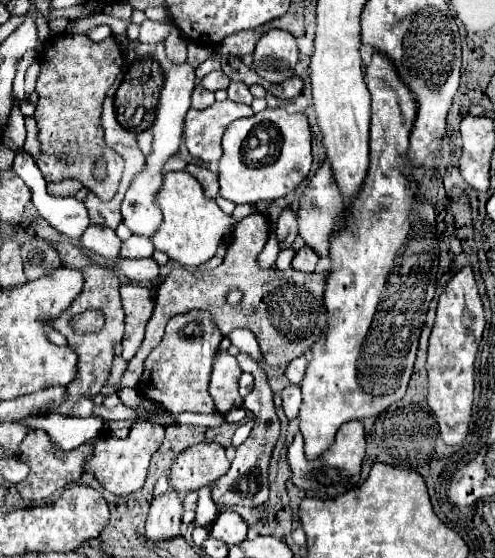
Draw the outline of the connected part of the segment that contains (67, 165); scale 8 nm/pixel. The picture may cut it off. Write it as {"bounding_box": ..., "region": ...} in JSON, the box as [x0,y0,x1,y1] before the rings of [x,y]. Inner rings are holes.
{"bounding_box":[33,33,125,201],"region":[[[71,33],[55,35],[51,39],[47,39],[39,55],[41,73],[35,87],[39,101],[33,117],[39,129],[37,139],[41,143],[41,153],[35,157],[35,163],[41,169],[45,181],[77,179],[95,191],[101,201],[109,201],[119,187],[123,159],[105,145],[101,131],[101,111],[107,89],[113,85],[115,77],[125,65],[125,53],[113,37],[107,37],[101,43],[93,43],[85,35]],[[99,157],[107,159],[105,181],[95,181],[91,171]]]}

